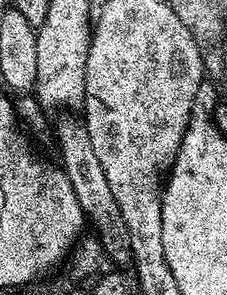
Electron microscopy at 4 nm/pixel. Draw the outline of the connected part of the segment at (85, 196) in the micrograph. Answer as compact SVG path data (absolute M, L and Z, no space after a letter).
M76 114L61 116L64 117L56 126L56 140L60 143L59 167L64 169L66 178L70 178L70 186L74 186L74 198L78 198L90 228L97 232L93 233L98 237L100 245L104 247L105 257L116 263L113 265L124 266L120 264L129 263L132 260L132 251L130 250L130 238L126 234L126 222L122 222L122 210L118 210L118 206L114 202L114 190L110 190L110 182L106 182L106 174L102 170L102 164L98 162L98 157L94 155L94 146L90 146L90 134L86 130L83 119Z

